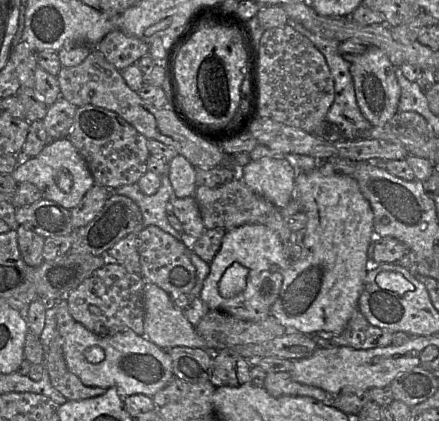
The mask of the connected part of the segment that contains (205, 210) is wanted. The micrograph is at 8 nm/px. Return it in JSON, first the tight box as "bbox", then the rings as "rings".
{"bbox":[193,178,291,242],"rings":[[[240,178],[217,188],[198,185],[193,196],[206,229],[231,230],[243,225],[260,224],[277,233],[282,242],[290,241],[291,231],[286,227],[280,209],[250,190]]]}

